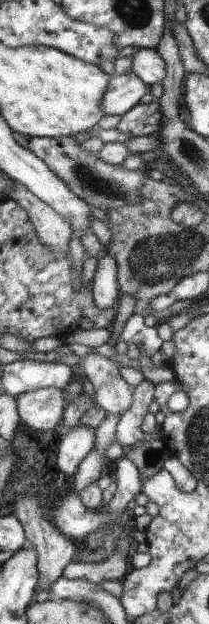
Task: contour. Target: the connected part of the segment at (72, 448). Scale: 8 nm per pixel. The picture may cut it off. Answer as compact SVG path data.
M77 425L65 429L57 451L57 469L67 478L74 478L79 463L94 449L94 429Z

